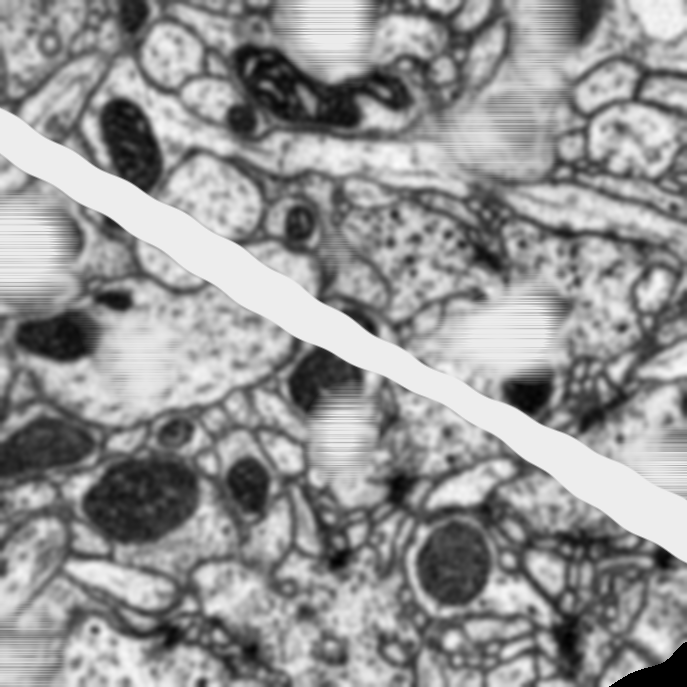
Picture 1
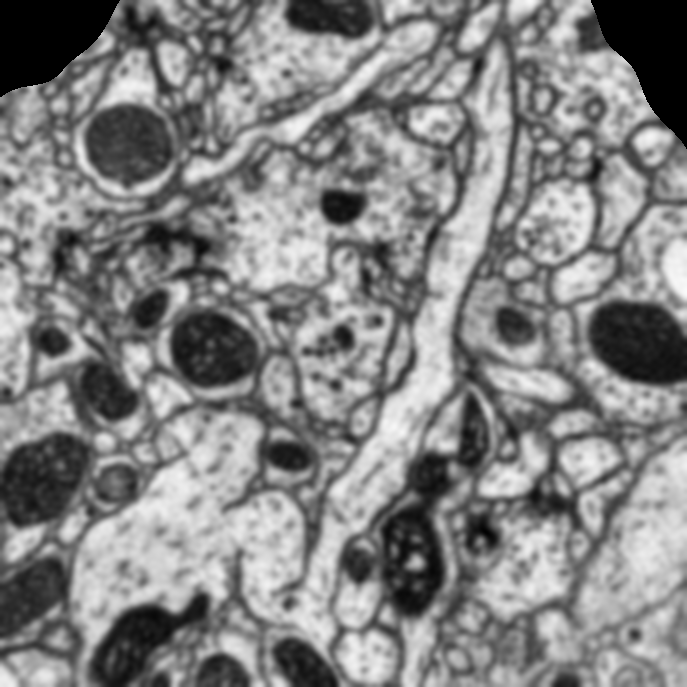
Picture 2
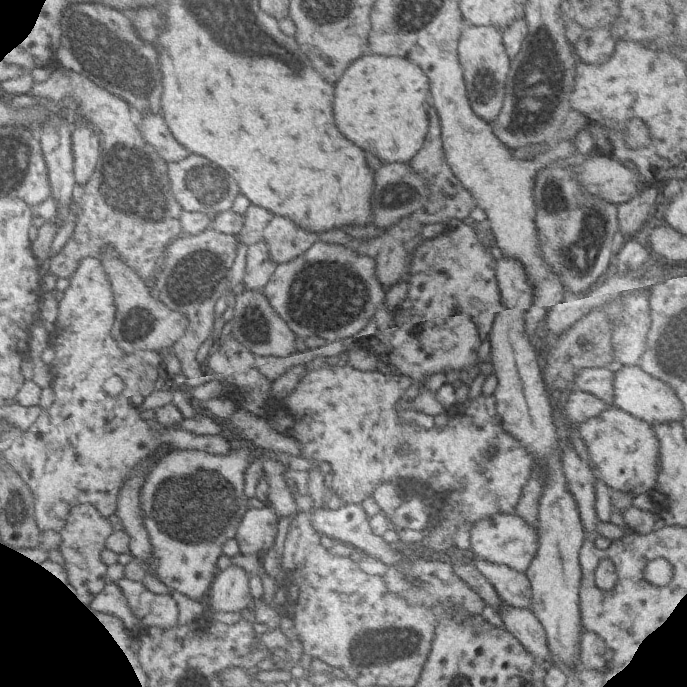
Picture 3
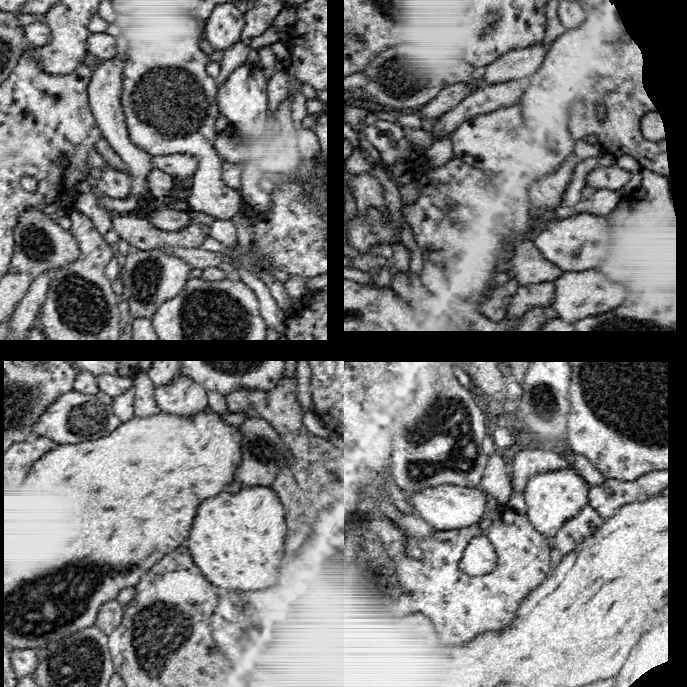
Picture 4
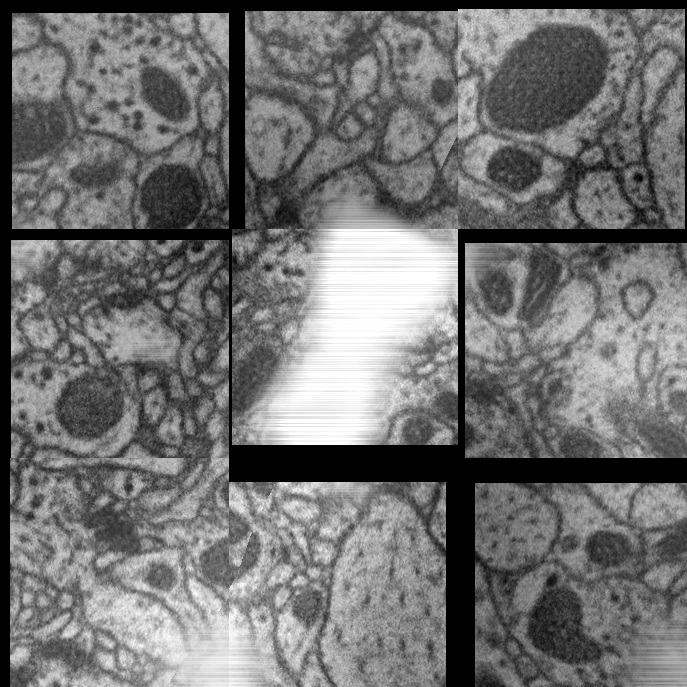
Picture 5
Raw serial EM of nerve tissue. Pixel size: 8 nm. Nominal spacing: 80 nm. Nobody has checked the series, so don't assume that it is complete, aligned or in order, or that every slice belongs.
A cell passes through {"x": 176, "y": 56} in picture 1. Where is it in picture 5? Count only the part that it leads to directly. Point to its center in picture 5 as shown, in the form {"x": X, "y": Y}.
{"x": 658, "y": 505}

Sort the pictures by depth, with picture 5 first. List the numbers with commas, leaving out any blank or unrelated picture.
5, 4, 3, 2, 1

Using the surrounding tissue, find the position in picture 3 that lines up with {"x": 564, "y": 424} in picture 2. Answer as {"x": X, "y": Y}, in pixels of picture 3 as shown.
{"x": 684, "y": 243}

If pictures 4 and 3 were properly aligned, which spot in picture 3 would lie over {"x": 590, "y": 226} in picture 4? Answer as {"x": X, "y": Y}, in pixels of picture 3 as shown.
{"x": 620, "y": 461}

